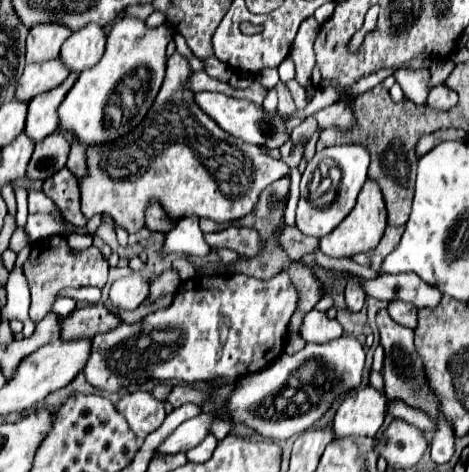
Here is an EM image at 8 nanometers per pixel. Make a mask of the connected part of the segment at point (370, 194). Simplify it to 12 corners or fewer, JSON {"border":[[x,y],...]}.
{"border":[[366,181],[356,207],[320,251],[352,257],[376,249],[386,227],[380,187]]}

